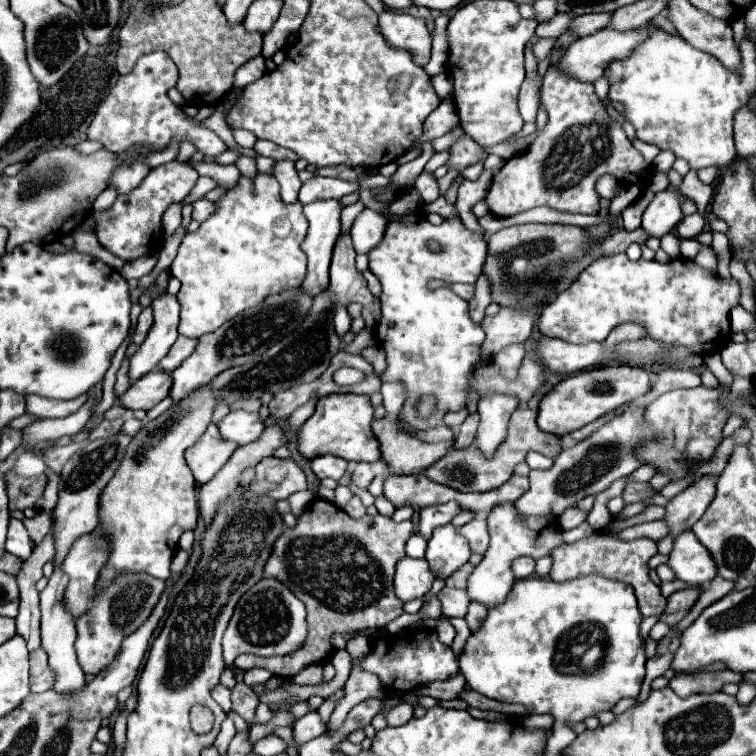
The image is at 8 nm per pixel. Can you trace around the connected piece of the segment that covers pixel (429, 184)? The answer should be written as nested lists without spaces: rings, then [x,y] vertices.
[[[423,170],[419,174],[419,178],[415,180],[415,188],[419,190],[419,194],[421,194],[421,198],[423,198],[425,204],[429,204],[435,198],[439,198],[439,184],[437,184],[437,178],[433,176],[433,172]]]

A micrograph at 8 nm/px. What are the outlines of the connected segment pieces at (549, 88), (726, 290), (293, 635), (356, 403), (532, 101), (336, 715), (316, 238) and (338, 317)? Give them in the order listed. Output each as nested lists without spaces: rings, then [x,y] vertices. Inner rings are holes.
[[[550,65],[541,94],[549,120],[543,132],[535,136],[529,150],[519,158],[507,160],[507,164],[495,174],[485,196],[491,214],[507,218],[535,206],[549,206],[561,212],[597,214],[601,208],[595,190],[599,176],[613,174],[621,182],[637,186],[645,184],[647,166],[643,156],[633,148],[621,126],[609,118],[593,84],[563,76],[556,65]]]
[[[625,252],[597,258],[595,264],[587,266],[581,276],[563,292],[559,292],[551,302],[541,308],[537,318],[537,330],[545,336],[555,336],[571,344],[587,344],[587,342],[603,342],[609,332],[625,322],[633,322],[645,328],[645,336],[657,340],[665,346],[683,346],[689,352],[707,354],[719,350],[731,334],[729,328],[729,310],[739,304],[739,284],[737,280],[723,280],[703,268],[699,268],[693,260],[677,258],[667,264],[659,264],[655,260],[637,260],[631,262]]]
[[[263,578],[239,598],[223,636],[223,658],[225,664],[231,666],[233,660],[245,652],[255,656],[287,656],[297,652],[305,638],[307,624],[303,602],[285,584],[279,584],[279,580]]]
[[[331,394],[319,398],[315,414],[299,430],[299,452],[309,460],[323,454],[333,454],[353,462],[377,462],[381,456],[381,448],[371,430],[373,412],[375,410],[369,396]]]
[[[535,76],[535,80],[525,80],[519,92],[519,114],[523,118],[523,122],[535,122],[537,116],[537,82],[539,76]]]
[[[353,668],[351,670],[351,676],[345,684],[345,696],[343,700],[337,704],[337,708],[333,710],[329,722],[327,722],[327,730],[339,730],[343,720],[347,718],[349,710],[353,706],[357,706],[359,702],[367,700],[367,698],[381,698],[387,694],[387,688],[383,688],[379,676],[371,674],[371,672],[365,672],[361,668]]]
[[[317,200],[311,202],[303,208],[307,220],[309,220],[309,232],[307,238],[303,242],[303,252],[309,258],[307,264],[307,276],[301,284],[301,290],[307,296],[317,296],[319,292],[323,292],[329,284],[329,264],[331,264],[331,254],[333,254],[333,246],[341,234],[341,224],[339,224],[339,216],[341,216],[341,204],[339,200]]]
[[[335,308],[335,332],[339,336],[345,336],[351,328],[351,316],[347,314],[345,308]]]

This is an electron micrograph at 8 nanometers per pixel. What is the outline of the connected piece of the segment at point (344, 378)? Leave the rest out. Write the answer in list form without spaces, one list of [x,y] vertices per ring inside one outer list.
[[[343,368],[343,370],[335,372],[335,382],[337,384],[357,384],[361,380],[363,380],[363,376],[359,372],[351,370],[351,368]]]

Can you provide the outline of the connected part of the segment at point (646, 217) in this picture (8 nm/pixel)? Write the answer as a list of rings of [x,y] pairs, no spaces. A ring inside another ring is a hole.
[[[663,190],[657,192],[655,198],[651,200],[651,204],[647,206],[645,214],[643,214],[643,230],[649,232],[649,236],[661,238],[669,232],[675,230],[675,226],[681,222],[683,218],[683,210],[681,204],[687,198],[679,194],[679,190]]]

